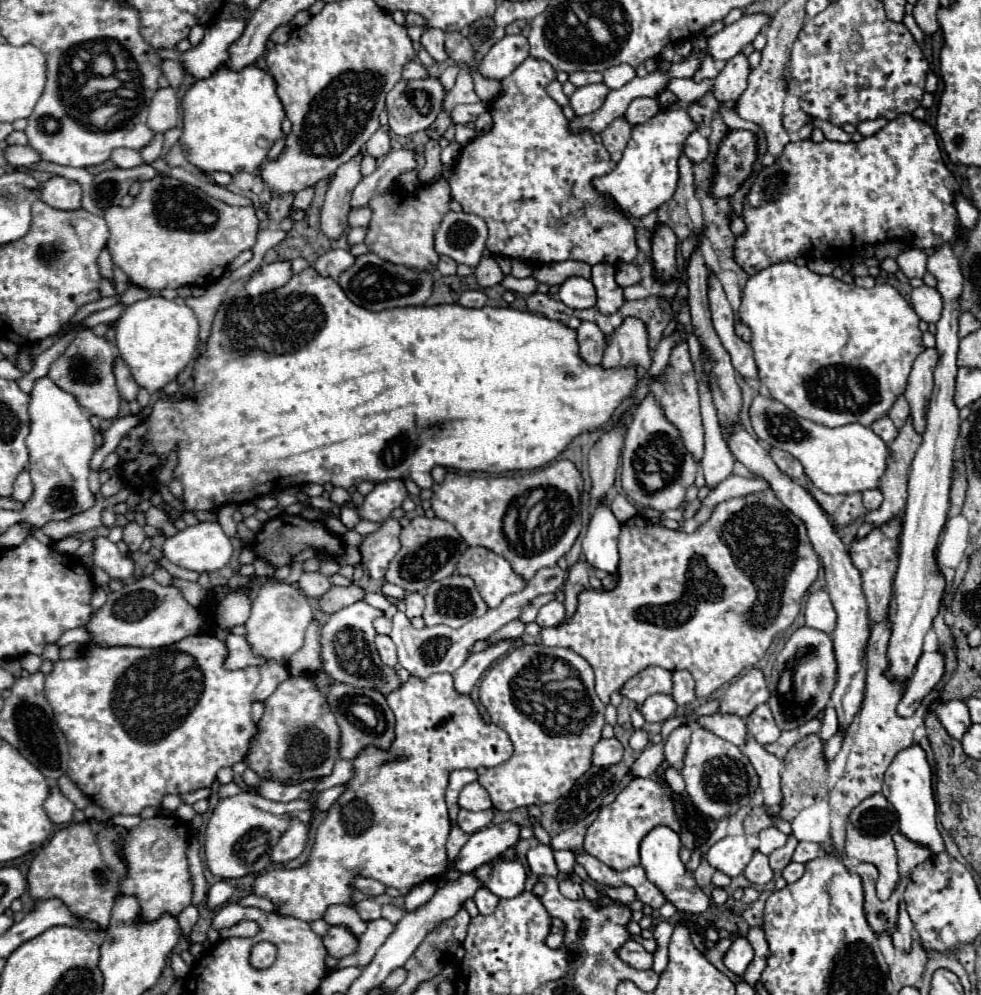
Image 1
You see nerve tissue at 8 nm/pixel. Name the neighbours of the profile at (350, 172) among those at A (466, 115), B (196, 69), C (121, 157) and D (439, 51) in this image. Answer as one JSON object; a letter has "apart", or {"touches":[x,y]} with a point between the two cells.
{"A":"apart","B":"apart","C":"apart","D":"apart"}

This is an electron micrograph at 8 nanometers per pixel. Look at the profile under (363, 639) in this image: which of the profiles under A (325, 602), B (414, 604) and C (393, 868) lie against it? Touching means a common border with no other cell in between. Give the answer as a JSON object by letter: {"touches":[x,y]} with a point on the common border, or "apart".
{"A":{"touches":[343,607]},"B":"apart","C":{"touches":[394,690]}}

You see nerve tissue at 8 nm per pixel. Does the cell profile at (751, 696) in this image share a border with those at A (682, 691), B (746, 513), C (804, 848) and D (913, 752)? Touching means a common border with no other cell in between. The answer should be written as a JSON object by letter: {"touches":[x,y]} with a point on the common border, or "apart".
{"A":"apart","B":{"touches":[740,674]},"C":"apart","D":"apart"}

